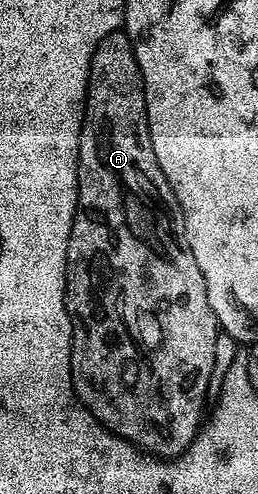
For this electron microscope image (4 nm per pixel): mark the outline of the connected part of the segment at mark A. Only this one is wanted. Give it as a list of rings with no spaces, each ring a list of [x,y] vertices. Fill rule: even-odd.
[[[123,31],[106,35],[106,39],[98,43],[88,72],[88,103],[84,107],[84,126],[80,132],[78,203],[68,244],[68,307],[78,326],[74,333],[76,342],[72,347],[72,386],[76,388],[76,396],[81,403],[100,420],[100,424],[105,429],[109,429],[118,437],[123,437],[125,441],[139,445],[145,453],[165,459],[175,459],[184,454],[192,445],[205,420],[204,400],[208,397],[208,384],[211,383],[212,372],[216,369],[218,326],[214,311],[210,307],[210,299],[206,295],[206,283],[202,279],[202,271],[186,239],[184,216],[176,193],[170,187],[166,175],[162,175],[162,167],[158,167],[158,159],[154,159],[154,143],[150,143],[142,75],[128,34]]]

